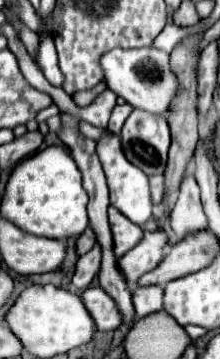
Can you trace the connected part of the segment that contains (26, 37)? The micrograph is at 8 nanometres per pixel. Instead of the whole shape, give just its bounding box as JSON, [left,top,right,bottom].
[21,29,39,65]

